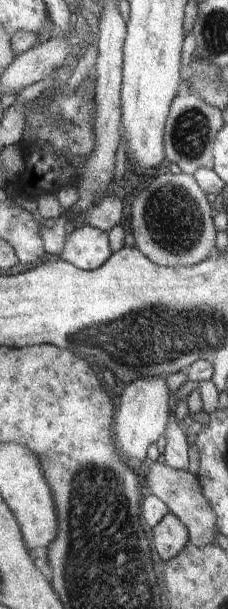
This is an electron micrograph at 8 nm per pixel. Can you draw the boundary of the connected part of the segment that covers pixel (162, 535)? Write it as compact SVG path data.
M172 512L152 528L152 534L154 534L154 546L164 560L176 558L191 541L188 528Z

